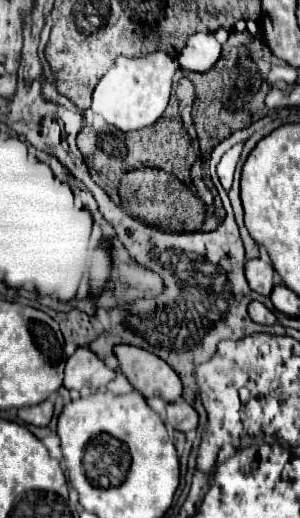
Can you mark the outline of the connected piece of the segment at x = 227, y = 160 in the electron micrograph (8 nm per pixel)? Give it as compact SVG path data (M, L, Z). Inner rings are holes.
M238 143L229 149L224 156L222 156L220 164L218 164L218 178L220 178L224 190L230 190L230 186L232 186L234 168L236 168L236 162L238 162L238 156L240 156L242 152L243 145L243 143Z

